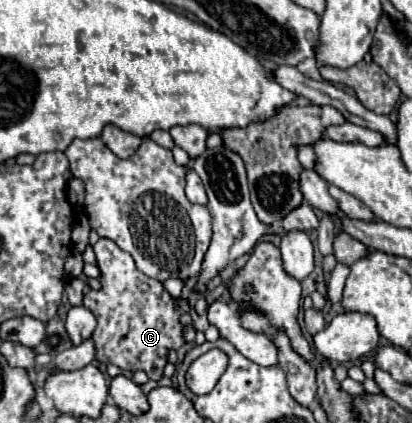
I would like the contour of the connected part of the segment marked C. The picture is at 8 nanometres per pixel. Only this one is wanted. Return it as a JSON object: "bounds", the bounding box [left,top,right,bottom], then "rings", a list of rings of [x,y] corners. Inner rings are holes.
{"bounds":[84,238,190,380],"rings":[[[100,238],[94,244],[96,266],[100,268],[100,290],[90,290],[84,296],[84,306],[96,316],[98,326],[92,334],[96,360],[114,364],[122,370],[144,370],[150,380],[160,380],[168,364],[168,352],[184,346],[184,326],[180,316],[190,312],[190,304],[182,298],[172,298],[160,280],[142,274],[132,256],[118,248],[112,240]]]}

